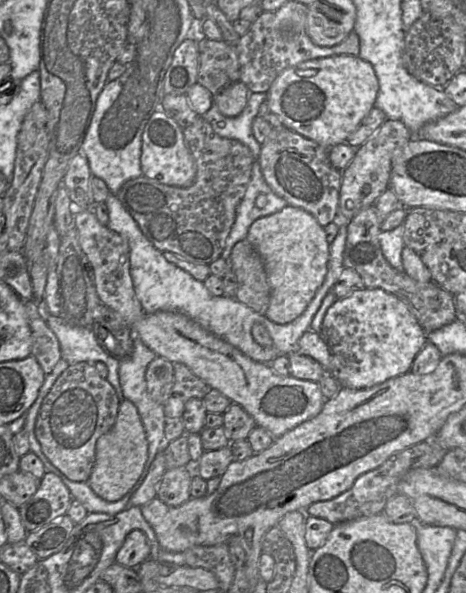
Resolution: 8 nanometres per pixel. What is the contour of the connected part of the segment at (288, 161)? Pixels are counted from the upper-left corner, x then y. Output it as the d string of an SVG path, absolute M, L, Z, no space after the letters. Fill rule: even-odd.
M285 126L272 128L263 144L259 164L266 183L291 206L304 209L325 227L336 218L342 171L333 167L329 147L320 145Z

